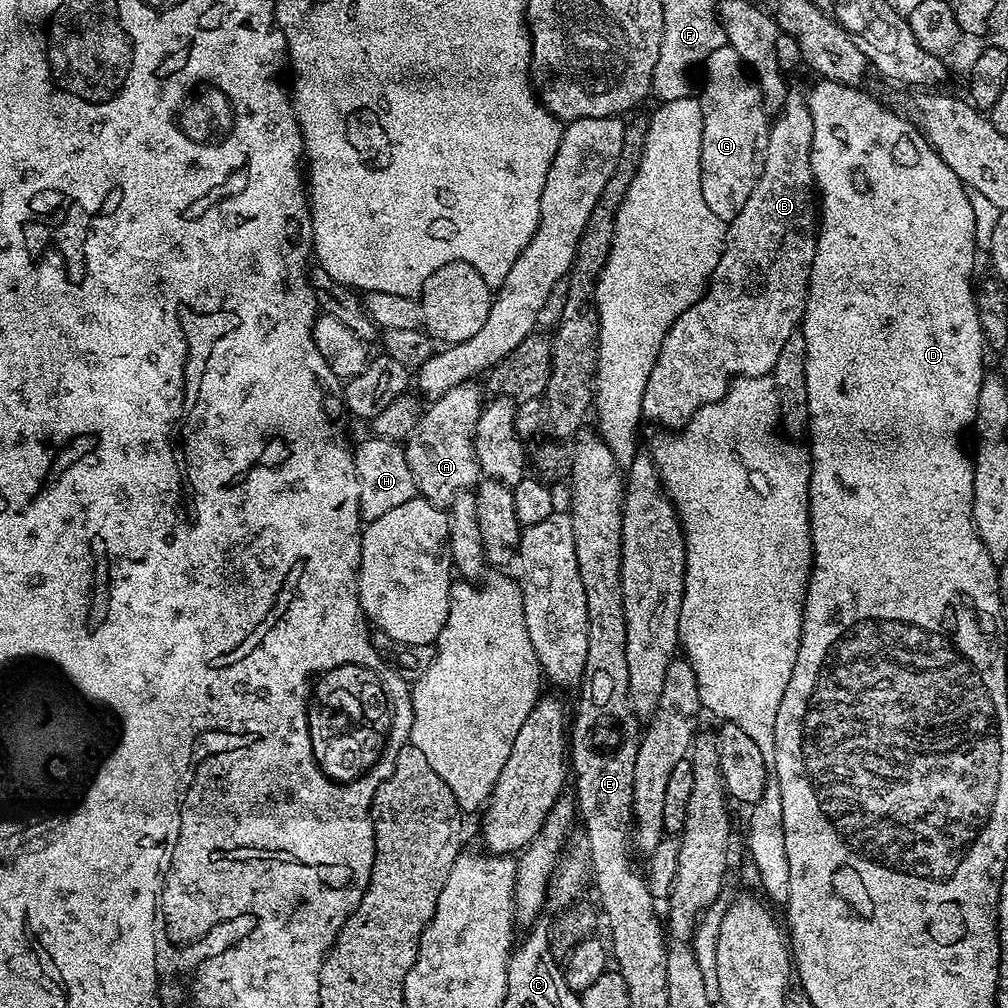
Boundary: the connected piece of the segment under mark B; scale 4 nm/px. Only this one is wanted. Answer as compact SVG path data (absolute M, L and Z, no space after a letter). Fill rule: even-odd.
M789 91L784 105L771 121L768 130L768 141L764 151L764 165L762 174L758 178L758 186L750 190L750 198L746 198L746 206L738 210L734 219L727 221L724 234L724 249L722 258L718 258L718 266L714 266L712 277L708 280L708 287L704 289L704 295L694 306L690 306L674 321L662 344L662 350L654 364L654 370L650 372L650 378L644 391L643 406L644 416L652 419L654 423L661 424L664 430L679 430L687 424L688 419L702 406L713 404L722 399L728 392L729 385L738 376L766 376L774 370L774 362L778 362L778 353L786 338L794 334L801 327L808 301L808 279L816 253L816 237L818 235L818 204L814 199L814 181L812 179L812 167L810 166L810 146L812 145L812 119L808 109L808 97L803 91Z

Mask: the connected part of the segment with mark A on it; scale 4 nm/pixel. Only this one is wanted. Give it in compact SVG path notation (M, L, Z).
M467 382L449 389L433 399L421 411L420 420L406 438L404 457L414 474L416 491L431 504L448 506L460 491L471 489L481 479L480 464L476 461L474 438L482 411L480 392L475 383Z

